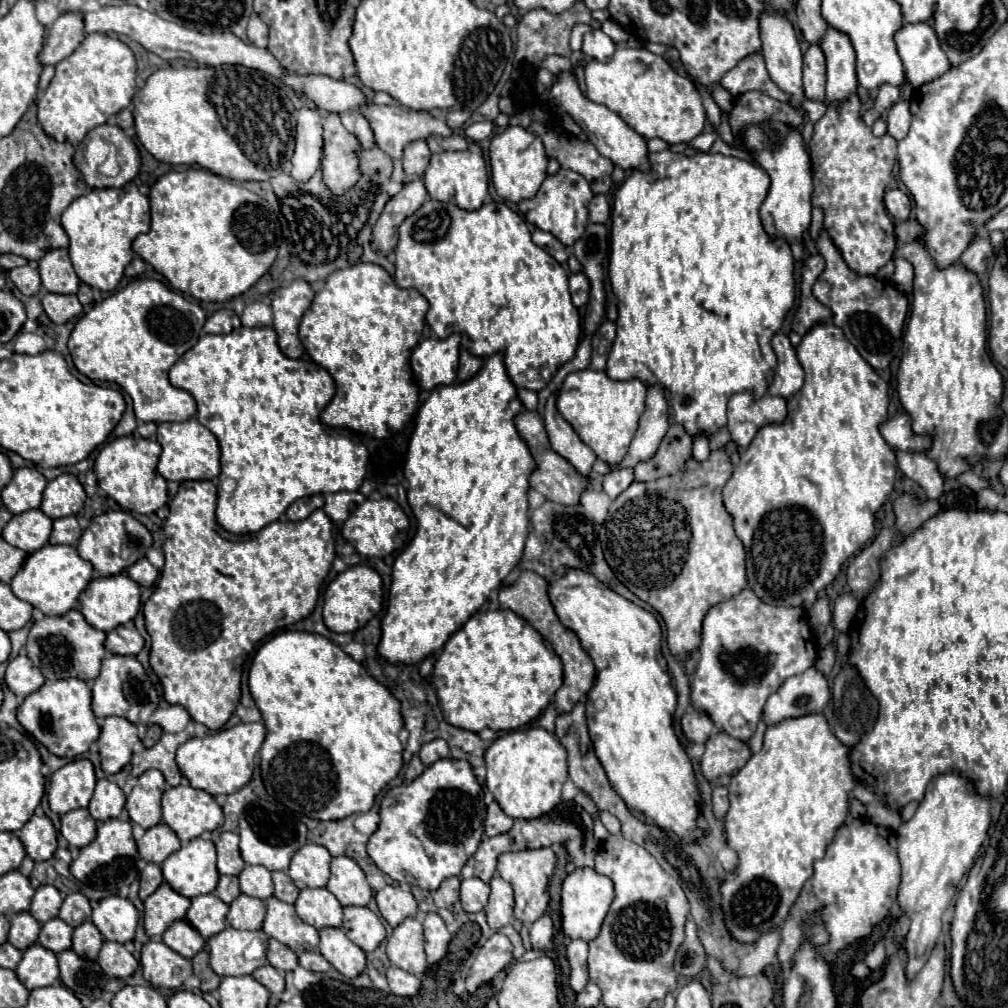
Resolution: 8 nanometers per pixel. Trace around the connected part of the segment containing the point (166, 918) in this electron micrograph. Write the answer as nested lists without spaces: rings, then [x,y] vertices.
[[[163,882],[145,902],[143,926],[147,936],[161,936],[167,926],[181,920],[191,906],[191,900],[177,894],[167,882]]]

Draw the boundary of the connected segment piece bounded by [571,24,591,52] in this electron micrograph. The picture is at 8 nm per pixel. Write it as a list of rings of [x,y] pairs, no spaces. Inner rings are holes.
[[[579,24],[579,26],[573,28],[573,32],[571,32],[571,50],[573,50],[573,52],[575,52],[575,50],[581,50],[583,34],[589,32],[589,30],[591,30],[591,26],[585,26],[585,24]]]

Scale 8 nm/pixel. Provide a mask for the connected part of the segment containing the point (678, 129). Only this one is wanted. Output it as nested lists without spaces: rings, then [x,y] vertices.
[[[619,48],[607,64],[589,60],[585,64],[585,82],[591,102],[605,104],[647,140],[661,138],[669,144],[687,144],[703,132],[705,108],[697,86],[677,74],[663,56],[655,56],[645,48]]]

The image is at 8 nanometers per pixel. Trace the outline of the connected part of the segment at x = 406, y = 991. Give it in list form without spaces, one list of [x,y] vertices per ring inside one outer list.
[[[391,966],[387,970],[387,982],[391,992],[397,996],[415,996],[421,988],[421,980],[415,974],[409,974],[397,966]]]

